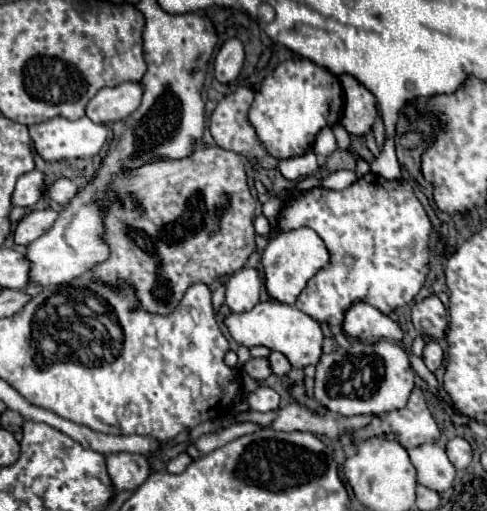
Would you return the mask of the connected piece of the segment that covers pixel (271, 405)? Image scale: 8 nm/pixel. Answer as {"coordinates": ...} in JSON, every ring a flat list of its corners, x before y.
{"coordinates":[[264,385,250,393,248,405,252,411,276,411,280,407,280,395]]}

